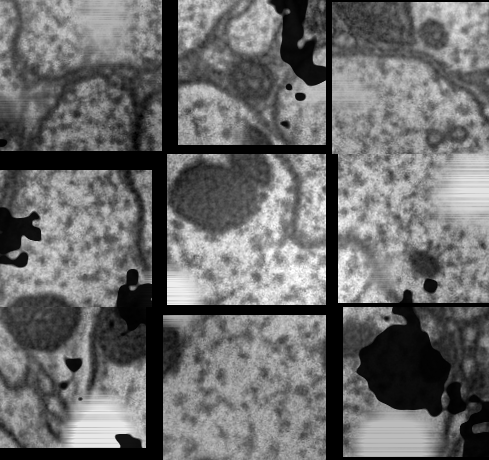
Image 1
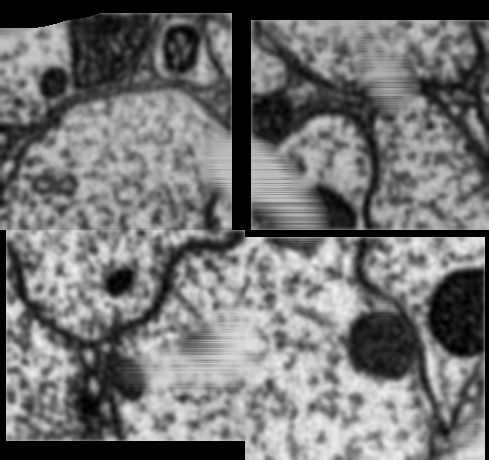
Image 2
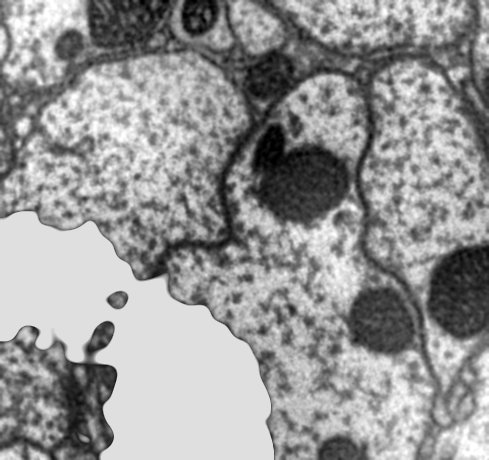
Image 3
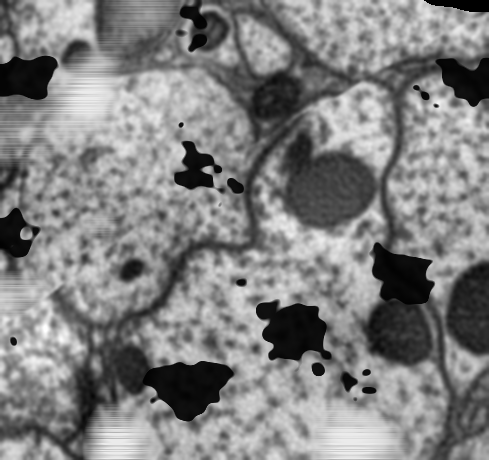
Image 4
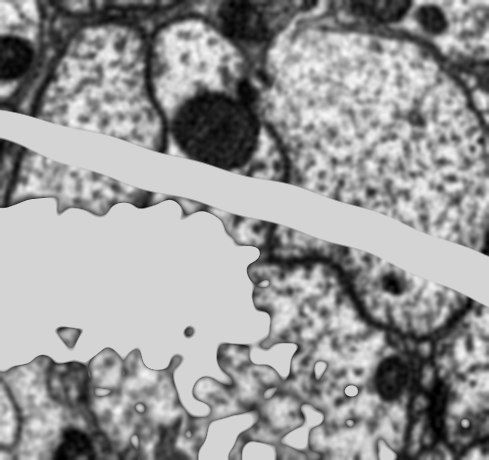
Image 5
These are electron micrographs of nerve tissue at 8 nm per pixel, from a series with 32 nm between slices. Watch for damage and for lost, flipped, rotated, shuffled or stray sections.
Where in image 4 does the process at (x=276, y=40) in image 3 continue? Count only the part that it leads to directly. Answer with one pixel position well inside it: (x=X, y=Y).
(x=268, y=51)

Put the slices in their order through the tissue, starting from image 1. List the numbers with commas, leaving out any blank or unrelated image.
1, 2, 3, 4, 5

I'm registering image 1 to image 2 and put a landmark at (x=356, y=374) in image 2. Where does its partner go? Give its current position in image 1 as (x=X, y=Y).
(x=178, y=374)

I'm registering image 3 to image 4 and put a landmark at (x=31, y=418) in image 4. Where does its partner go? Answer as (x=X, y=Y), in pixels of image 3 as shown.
(x=18, y=426)

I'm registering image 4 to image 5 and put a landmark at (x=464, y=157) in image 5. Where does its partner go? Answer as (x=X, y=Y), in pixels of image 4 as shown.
(x=42, y=190)

